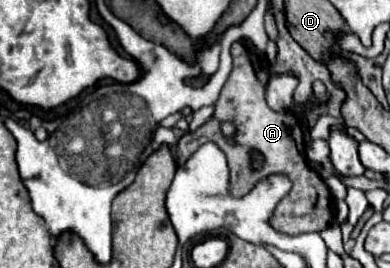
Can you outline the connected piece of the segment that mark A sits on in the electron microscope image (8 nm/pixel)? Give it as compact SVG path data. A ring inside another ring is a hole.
M235 42L231 46L231 56L233 56L233 70L229 80L225 82L219 100L215 102L215 112L213 116L199 126L195 132L183 134L181 140L177 142L177 160L179 164L185 164L191 154L205 142L215 142L227 156L229 164L229 194L231 196L243 196L247 194L257 180L263 176L281 172L287 174L293 182L293 190L285 194L271 218L271 224L279 228L281 232L295 234L295 232L319 232L323 230L329 220L333 218L331 210L331 194L321 176L307 166L305 162L305 140L303 132L299 130L297 118L291 112L273 112L267 102L265 102L265 86L267 86L267 72L261 68L257 58L251 58L249 50L241 44ZM223 122L233 122L235 126L235 136L229 140L221 132ZM251 150L259 152L263 162L261 168L251 168Z

